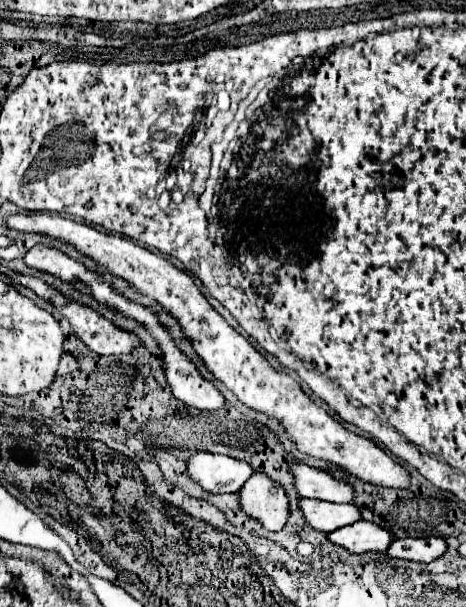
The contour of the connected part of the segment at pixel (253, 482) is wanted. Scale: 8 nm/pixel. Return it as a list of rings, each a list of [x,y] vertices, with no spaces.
[[[254,472],[238,494],[244,512],[262,522],[268,530],[282,530],[288,522],[290,506],[286,490],[266,474]]]

